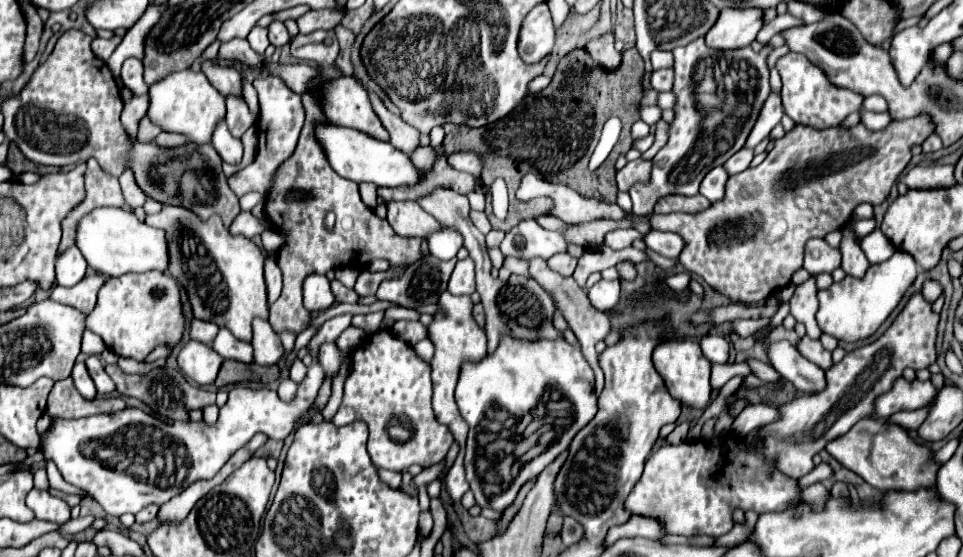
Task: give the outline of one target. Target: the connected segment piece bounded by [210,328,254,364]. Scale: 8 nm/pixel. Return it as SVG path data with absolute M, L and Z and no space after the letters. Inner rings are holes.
M220 328L216 334L216 340L210 344L222 358L226 360L238 360L244 364L250 364L252 358L252 346L244 340L238 340L228 332L228 328Z

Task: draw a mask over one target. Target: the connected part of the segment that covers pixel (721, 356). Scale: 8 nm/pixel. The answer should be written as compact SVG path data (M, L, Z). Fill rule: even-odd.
M706 334L700 340L700 348L702 354L712 362L712 364L726 364L728 362L728 350L730 344L726 338L718 336L718 334Z

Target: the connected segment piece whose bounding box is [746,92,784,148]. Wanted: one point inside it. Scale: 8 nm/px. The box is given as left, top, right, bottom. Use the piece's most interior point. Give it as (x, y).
(772, 113)

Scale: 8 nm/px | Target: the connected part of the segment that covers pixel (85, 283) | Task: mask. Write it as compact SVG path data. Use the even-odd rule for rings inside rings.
M90 274L90 276L84 276L84 280L80 280L80 284L72 286L72 288L54 286L50 292L50 298L58 300L62 304L80 308L84 314L90 314L96 304L98 288L102 288L104 282L108 282L108 278L110 276L104 276L104 274Z

